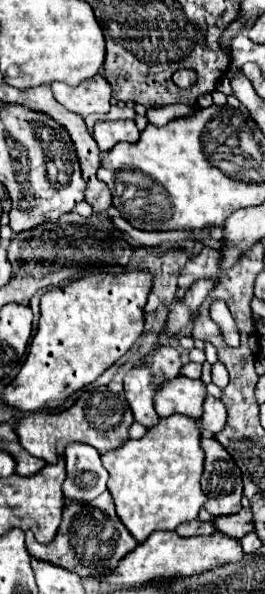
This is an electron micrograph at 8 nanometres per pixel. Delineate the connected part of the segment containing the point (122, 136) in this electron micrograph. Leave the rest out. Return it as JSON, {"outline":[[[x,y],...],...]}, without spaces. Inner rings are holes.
{"outline":[[[101,121],[93,129],[93,139],[97,141],[101,151],[109,151],[121,141],[137,143],[139,129],[133,121]]]}

